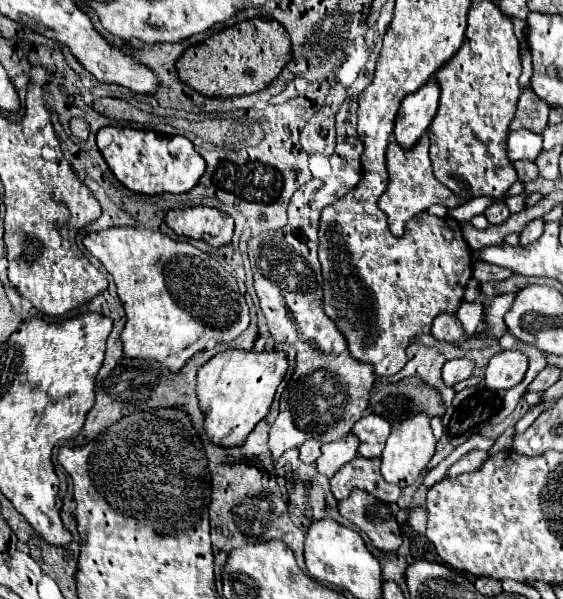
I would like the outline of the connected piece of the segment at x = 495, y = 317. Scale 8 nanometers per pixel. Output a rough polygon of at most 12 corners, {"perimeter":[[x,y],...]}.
{"perimeter":[[516,292],[496,296],[486,308],[482,332],[500,338],[508,328],[504,314]]}

